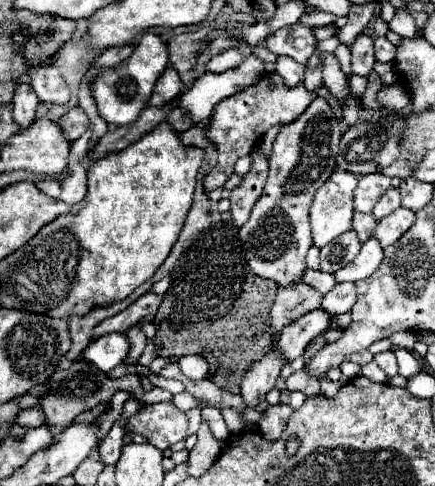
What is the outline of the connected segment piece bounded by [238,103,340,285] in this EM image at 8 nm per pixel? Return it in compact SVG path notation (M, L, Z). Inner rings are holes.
M310 103L310 107L290 125L286 125L272 147L270 173L262 197L254 205L250 219L240 227L238 237L250 269L274 279L278 285L298 283L306 269L306 253L312 247L308 211L318 187L336 167L340 127L328 103Z

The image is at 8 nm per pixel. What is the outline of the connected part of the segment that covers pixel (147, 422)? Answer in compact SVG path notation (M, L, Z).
M170 401L144 405L142 411L132 415L126 423L126 431L140 433L162 451L166 451L172 443L182 441L186 437L186 429L186 415L180 409L176 409Z

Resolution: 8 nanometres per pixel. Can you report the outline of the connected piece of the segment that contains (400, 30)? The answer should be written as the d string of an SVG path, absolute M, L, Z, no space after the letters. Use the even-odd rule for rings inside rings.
M398 9L396 13L394 13L394 19L388 23L388 27L392 29L392 31L396 31L400 37L412 37L414 33L418 33L418 29L416 29L416 23L414 23L414 19L412 19L412 15L410 15L410 11L408 9Z

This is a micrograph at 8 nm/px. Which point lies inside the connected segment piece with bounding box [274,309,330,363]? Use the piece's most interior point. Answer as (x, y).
(292, 341)

